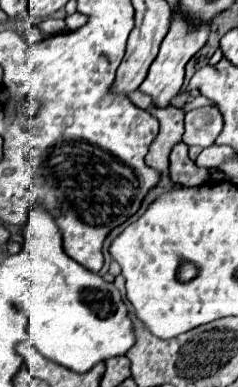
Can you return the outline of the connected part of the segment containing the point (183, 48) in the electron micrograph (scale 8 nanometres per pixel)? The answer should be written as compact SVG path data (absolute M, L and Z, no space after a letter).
M184 17L172 19L170 31L162 41L160 53L154 59L154 63L150 65L148 75L140 85L140 91L150 95L158 107L166 107L170 103L170 99L176 97L176 93L180 91L180 87L184 83L184 67L186 67L186 63L194 57L196 51L200 51L204 47L204 43L208 39L208 33L210 33L210 23L204 23L204 21L196 23L196 21L188 21Z

